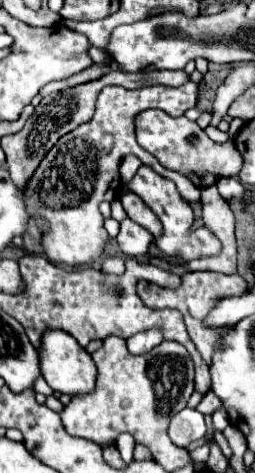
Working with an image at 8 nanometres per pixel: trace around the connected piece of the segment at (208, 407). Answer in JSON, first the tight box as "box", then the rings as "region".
{"box":[197,391,223,415],"region":[[[207,391],[205,393],[205,397],[203,397],[203,401],[197,405],[197,411],[201,411],[203,415],[211,415],[215,409],[219,409],[223,403],[219,401],[219,397],[215,397],[215,393],[211,393],[211,391]]]}

